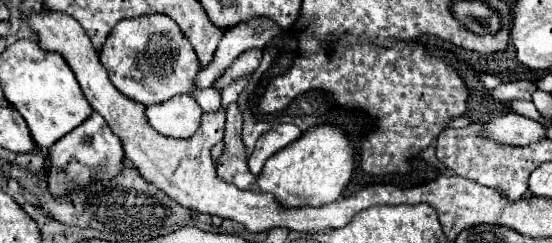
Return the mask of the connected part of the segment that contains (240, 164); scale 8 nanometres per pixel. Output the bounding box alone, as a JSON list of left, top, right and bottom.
[216,104,256,190]

